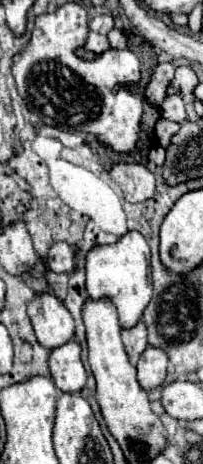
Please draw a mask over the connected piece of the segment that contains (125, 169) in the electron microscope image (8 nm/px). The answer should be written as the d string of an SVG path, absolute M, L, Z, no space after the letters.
M117 164L109 174L121 186L127 202L145 202L155 194L155 176L143 164Z

